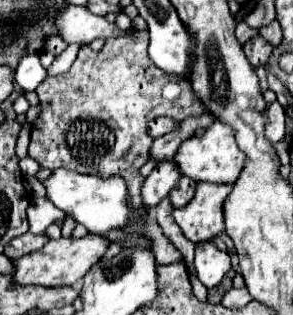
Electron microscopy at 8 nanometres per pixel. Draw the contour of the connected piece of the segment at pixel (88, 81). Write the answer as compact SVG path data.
M139 31L137 37L107 39L101 51L93 51L89 45L81 45L77 59L67 73L59 77L47 77L37 87L41 113L31 127L31 143L27 153L43 169L49 171L65 167L79 173L99 175L103 179L119 175L127 183L131 207L139 209L139 187L143 185L139 169L147 163L147 155L153 143L147 125L157 117L171 117L179 123L187 117L199 117L203 113L203 107L190 85L184 77L169 75L151 62L147 53L147 31Z

